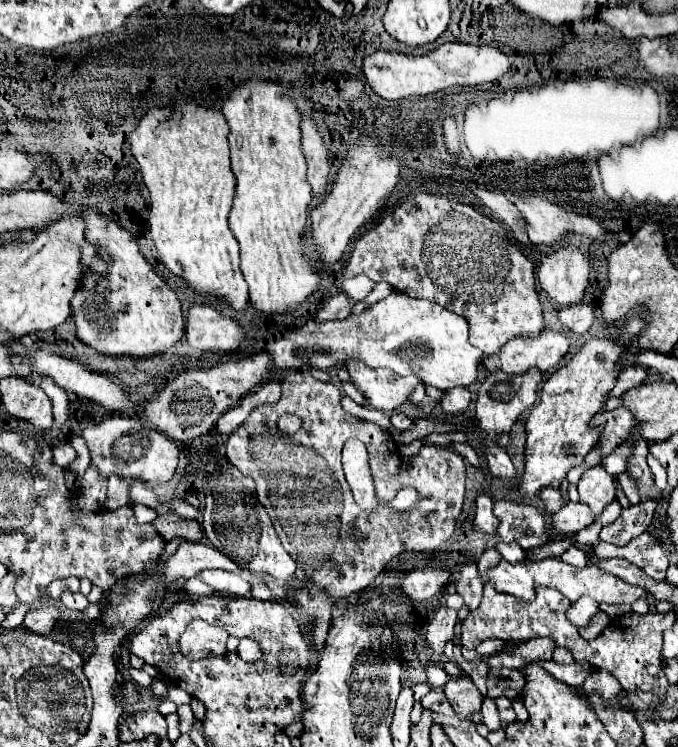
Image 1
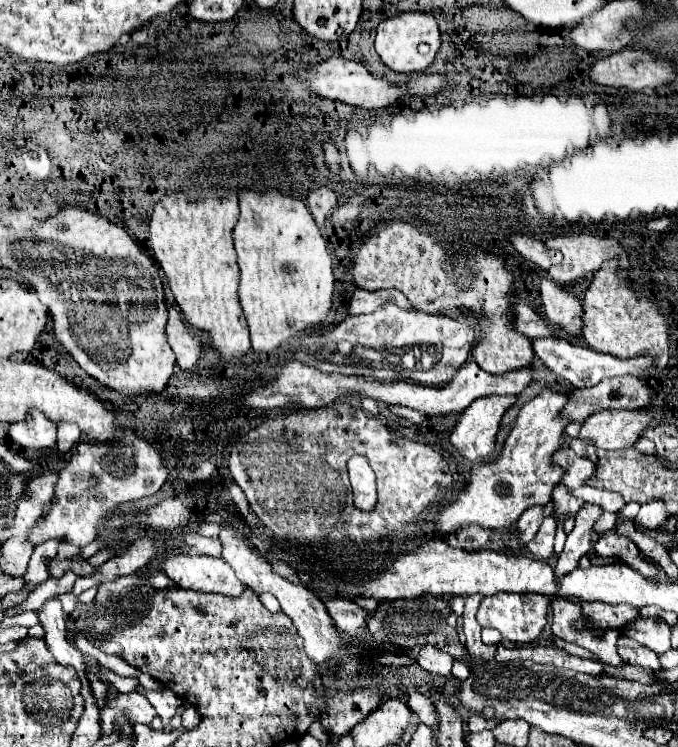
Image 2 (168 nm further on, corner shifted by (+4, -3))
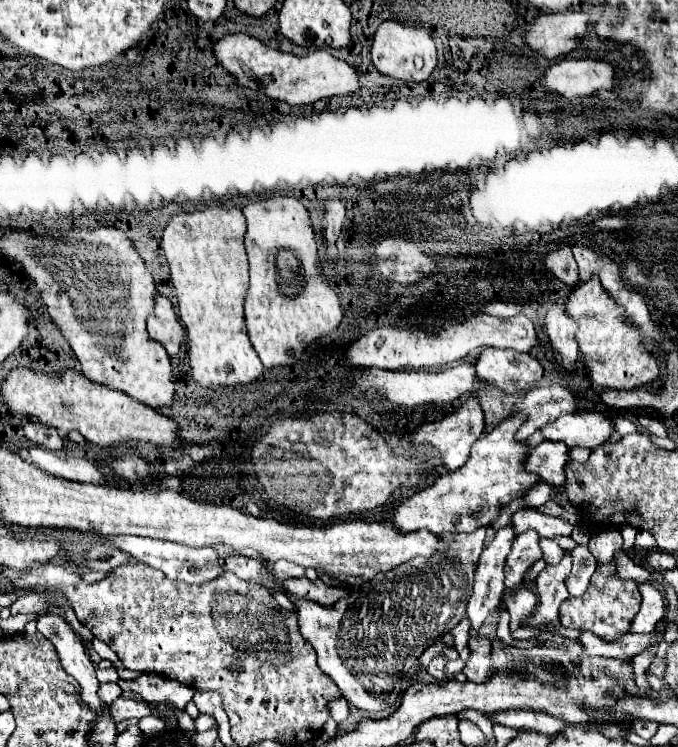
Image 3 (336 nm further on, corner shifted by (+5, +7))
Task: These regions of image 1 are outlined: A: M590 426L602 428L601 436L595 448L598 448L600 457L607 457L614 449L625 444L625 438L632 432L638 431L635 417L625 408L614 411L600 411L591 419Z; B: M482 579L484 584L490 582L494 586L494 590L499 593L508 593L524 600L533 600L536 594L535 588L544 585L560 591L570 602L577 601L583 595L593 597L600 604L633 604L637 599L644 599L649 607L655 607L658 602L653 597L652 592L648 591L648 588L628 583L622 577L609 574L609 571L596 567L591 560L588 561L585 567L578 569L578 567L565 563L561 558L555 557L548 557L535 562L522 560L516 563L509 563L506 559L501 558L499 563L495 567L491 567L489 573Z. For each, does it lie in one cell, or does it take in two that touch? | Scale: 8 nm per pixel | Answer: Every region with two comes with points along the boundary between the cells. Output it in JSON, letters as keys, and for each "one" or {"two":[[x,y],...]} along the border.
{"A":"one","B":"one"}

